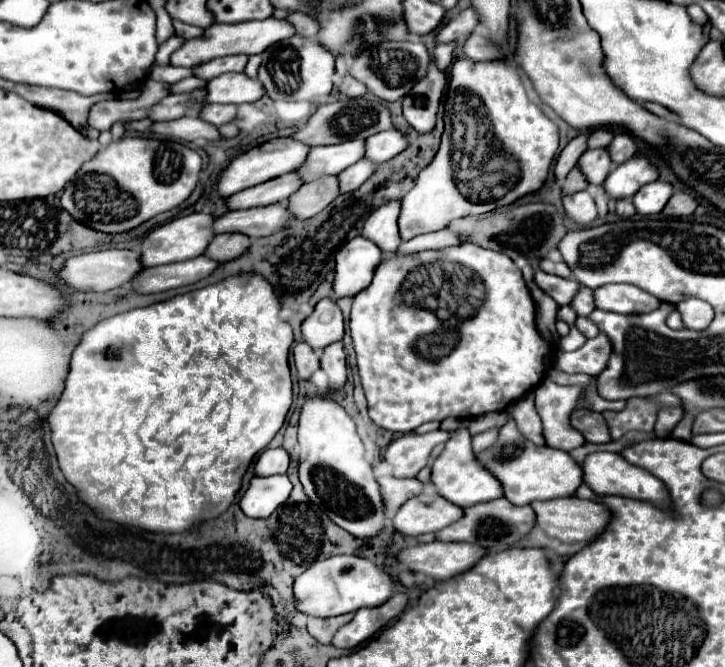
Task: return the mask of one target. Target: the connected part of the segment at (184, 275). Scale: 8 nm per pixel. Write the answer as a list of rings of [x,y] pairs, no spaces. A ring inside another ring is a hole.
[[[200,255],[182,263],[172,265],[160,265],[160,267],[148,267],[138,273],[138,277],[132,281],[132,289],[138,293],[158,293],[168,291],[184,285],[192,285],[204,277],[208,277],[220,263]]]

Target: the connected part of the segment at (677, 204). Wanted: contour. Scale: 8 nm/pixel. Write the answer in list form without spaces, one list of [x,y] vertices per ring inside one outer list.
[[[680,191],[680,193],[674,193],[670,197],[670,201],[666,203],[662,215],[672,217],[672,219],[684,219],[684,217],[690,217],[696,207],[698,207],[698,199],[692,193]]]

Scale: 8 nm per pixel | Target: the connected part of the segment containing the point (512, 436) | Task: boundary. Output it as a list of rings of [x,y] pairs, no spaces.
[[[510,421],[500,429],[496,443],[490,449],[476,453],[478,463],[486,467],[502,485],[504,497],[514,505],[528,505],[532,501],[546,501],[556,497],[572,497],[582,483],[582,467],[560,449],[534,445],[520,435],[516,423]]]

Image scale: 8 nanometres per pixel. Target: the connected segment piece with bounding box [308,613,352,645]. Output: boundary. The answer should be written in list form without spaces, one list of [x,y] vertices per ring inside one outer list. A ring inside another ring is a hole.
[[[352,613],[348,615],[338,615],[338,617],[328,617],[328,619],[320,619],[320,617],[310,617],[308,619],[308,633],[322,645],[330,645],[334,633],[352,619]]]

